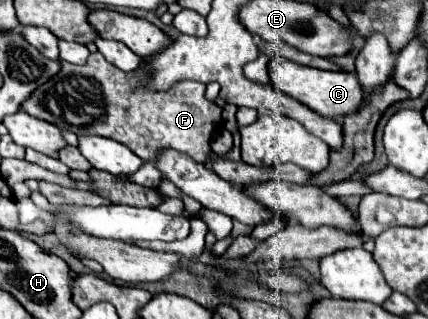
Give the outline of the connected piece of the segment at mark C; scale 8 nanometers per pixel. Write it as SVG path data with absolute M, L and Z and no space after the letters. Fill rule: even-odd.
M272 57L268 63L268 75L276 91L282 91L282 95L288 95L312 111L316 111L322 117L346 117L354 113L360 107L362 101L362 87L356 75L346 71L322 71L312 69L306 65L296 65L294 61L288 61L284 57Z

